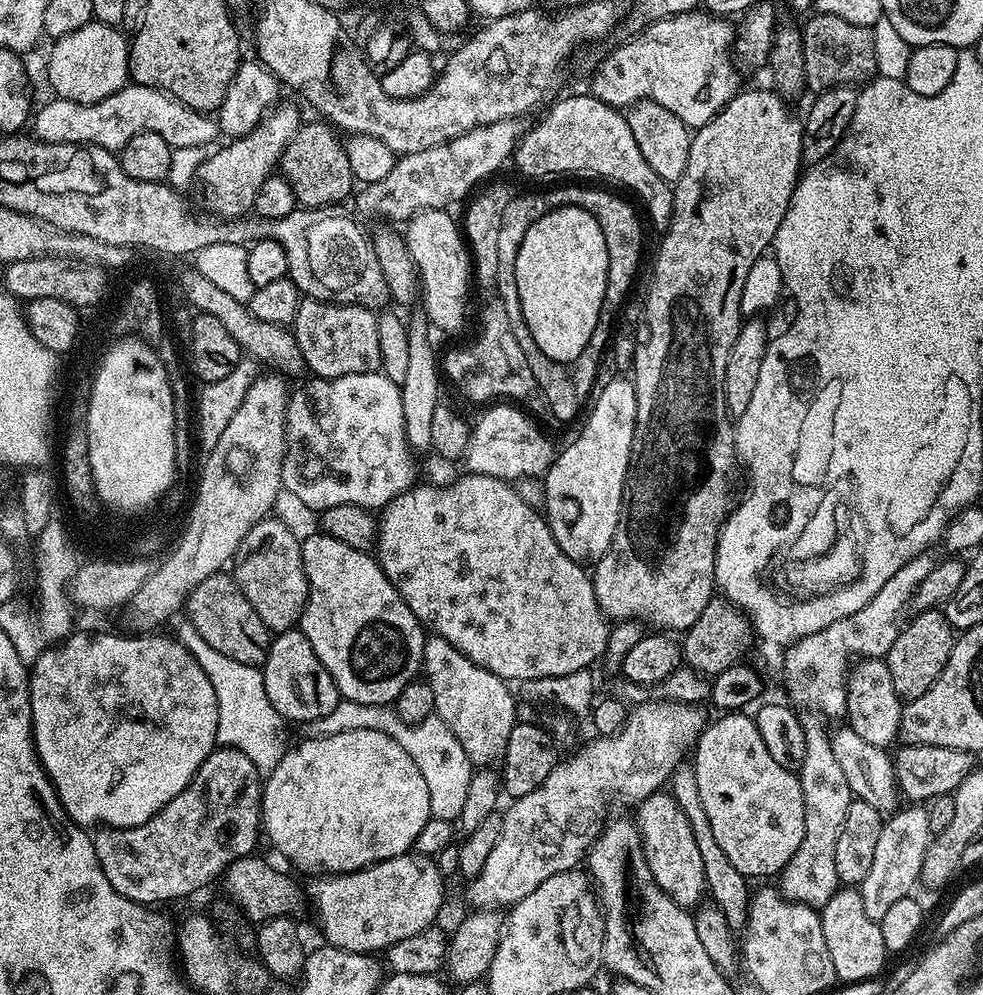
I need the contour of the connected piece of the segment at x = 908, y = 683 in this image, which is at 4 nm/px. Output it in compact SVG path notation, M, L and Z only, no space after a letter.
M939 607L919 611L912 625L900 632L892 649L888 652L886 663L893 685L901 697L915 698L930 690L944 674L944 667L952 653L954 628Z

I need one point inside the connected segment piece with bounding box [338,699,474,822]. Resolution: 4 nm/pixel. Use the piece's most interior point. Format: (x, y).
(437, 752)

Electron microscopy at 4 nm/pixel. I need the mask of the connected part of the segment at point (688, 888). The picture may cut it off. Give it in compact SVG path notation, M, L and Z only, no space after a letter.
M664 790L653 792L639 802L641 804L638 831L643 855L646 861L648 860L648 868L652 871L653 878L656 879L655 887L681 907L687 910L695 909L701 903L700 895L706 892L705 865L702 862L702 854L698 854L699 842L696 841L695 832L688 821L687 812Z

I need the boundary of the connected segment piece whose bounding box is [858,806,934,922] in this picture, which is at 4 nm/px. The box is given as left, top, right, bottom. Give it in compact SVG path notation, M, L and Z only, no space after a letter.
M904 806L895 814L889 815L884 829L876 836L876 845L872 848L872 865L867 865L863 880L858 888L862 902L866 906L866 914L877 922L884 919L886 910L894 906L903 896L909 895L916 880L921 879L921 866L928 847L924 840L932 843L934 827L924 824L924 817L929 815L929 809L924 806Z

